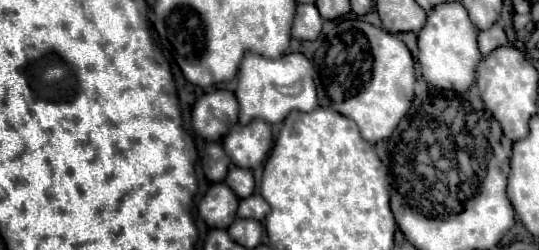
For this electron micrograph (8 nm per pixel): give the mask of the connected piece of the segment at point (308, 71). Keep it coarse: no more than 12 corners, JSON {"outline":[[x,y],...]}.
{"outline":[[246,52],[240,122],[312,112],[314,66],[302,54]]}

